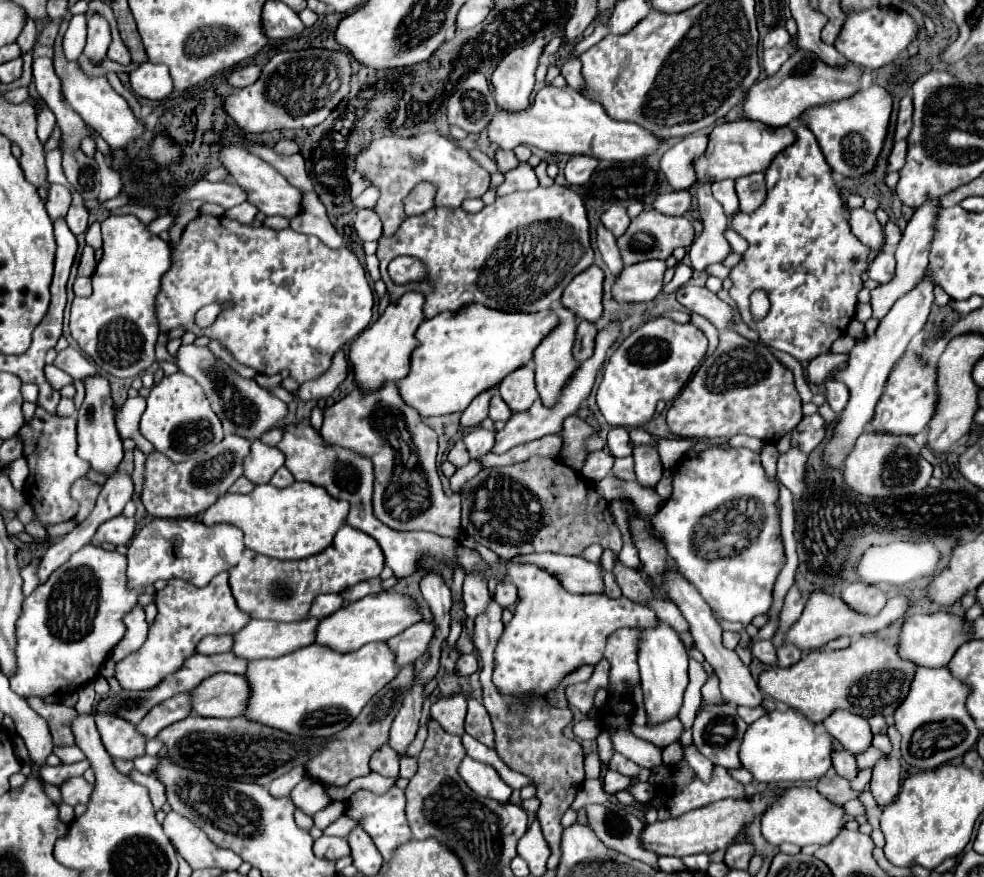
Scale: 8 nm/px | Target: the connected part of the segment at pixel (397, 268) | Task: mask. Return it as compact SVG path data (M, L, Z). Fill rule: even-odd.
M394 258L388 266L388 274L396 284L406 284L414 280L422 280L426 276L426 270L418 258Z

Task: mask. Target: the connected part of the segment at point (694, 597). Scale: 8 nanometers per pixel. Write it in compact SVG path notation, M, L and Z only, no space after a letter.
M668 560L668 564L672 566L672 570L670 570L670 576L668 576L666 586L668 586L668 592L672 596L672 602L680 608L680 612L684 614L684 618L690 622L690 634L692 634L692 640L696 640L696 648L704 654L706 662L712 668L716 668L716 674L720 678L720 692L722 692L722 696L728 702L736 704L736 706L748 706L748 708L760 706L762 700L764 700L764 696L762 696L756 680L750 676L748 668L740 662L738 654L734 650L726 650L722 646L722 628L716 622L716 618L712 616L708 604L702 600L702 596L696 592L696 588L692 588L692 584L678 574L676 564L672 560Z

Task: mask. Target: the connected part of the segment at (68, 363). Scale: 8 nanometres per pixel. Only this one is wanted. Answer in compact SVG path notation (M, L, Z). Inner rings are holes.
M66 348L64 352L60 352L56 356L54 364L58 368L62 368L64 372L68 372L74 380L84 380L88 376L96 376L98 374L96 366L80 350L74 350L74 348Z

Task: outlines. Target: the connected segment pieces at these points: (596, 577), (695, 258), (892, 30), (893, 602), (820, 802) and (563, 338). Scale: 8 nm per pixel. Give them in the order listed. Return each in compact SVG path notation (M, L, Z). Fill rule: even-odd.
M542 552L542 554L516 556L508 562L512 562L512 564L536 564L536 566L548 570L564 586L564 590L568 590L572 594L590 594L590 592L604 590L600 566L586 562L578 556L562 556L562 554Z
M700 184L696 198L698 198L704 230L698 238L694 238L688 254L690 254L690 262L694 264L694 270L704 270L710 264L724 262L724 258L732 254L732 248L724 238L728 218L724 216L722 206L712 198L710 184Z
M874 6L874 8L850 14L834 46L850 62L862 68L876 70L876 68L882 68L884 64L894 62L902 52L906 52L908 46L916 40L916 36L918 36L918 24L912 20L910 14L900 10L888 10L884 6Z
M814 590L808 596L808 600L806 600L802 616L788 628L788 632L784 636L784 644L792 644L798 650L818 650L818 648L824 648L832 638L838 638L838 636L852 636L852 638L856 638L856 636L866 634L866 632L878 632L884 626L892 624L894 620L902 618L906 608L908 608L908 600L904 596L896 596L896 598L888 600L886 608L880 614L876 614L876 616L862 616L862 614L850 610L840 598L830 596L830 594L822 592L822 590Z
M810 786L786 788L786 792L780 794L772 802L772 806L768 806L766 812L762 814L762 836L774 846L780 846L782 842L792 842L798 846L806 844L824 846L832 842L844 830L844 826L846 826L844 806L830 802L816 788Z
M556 306L552 312L558 316L558 324L542 340L542 344L536 346L536 350L534 350L536 388L538 388L538 394L546 406L552 406L556 402L562 386L568 382L572 372L578 368L578 364L572 358L572 346L574 346L574 334L576 334L576 314L572 314L572 310L568 310L566 306Z

